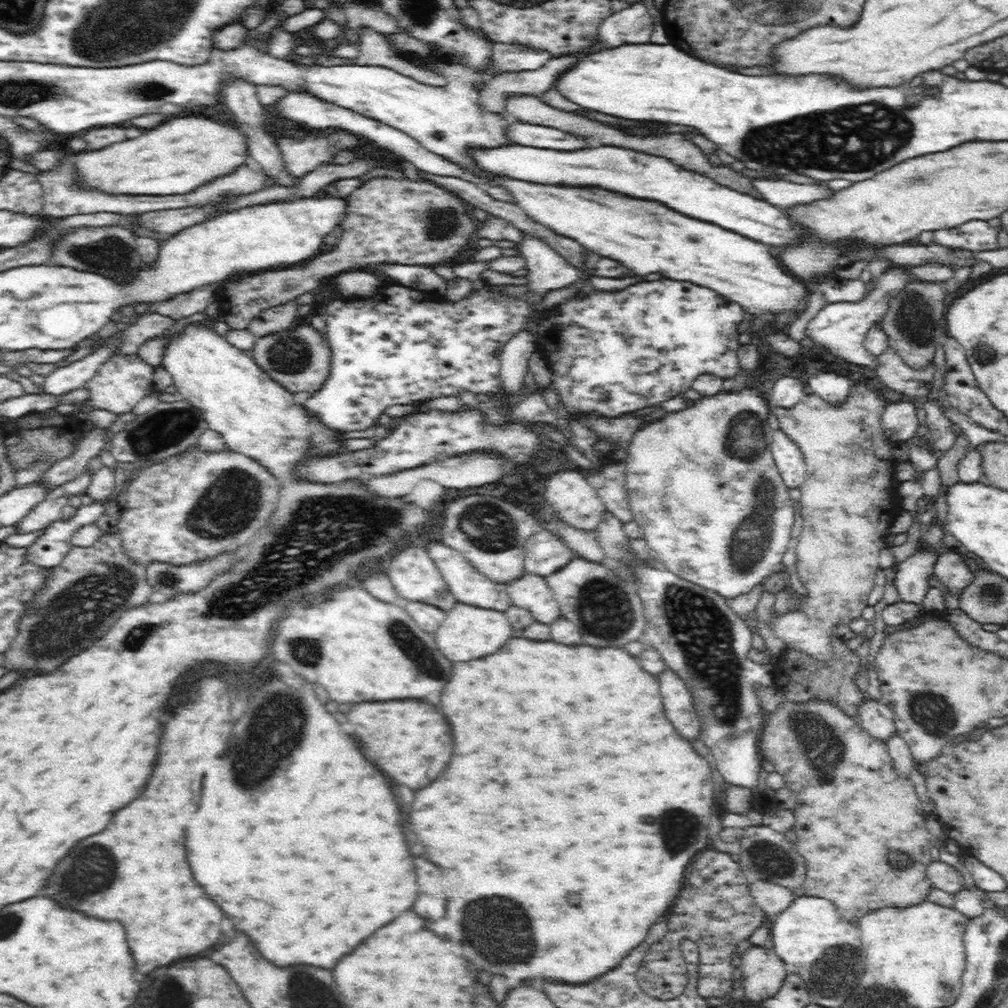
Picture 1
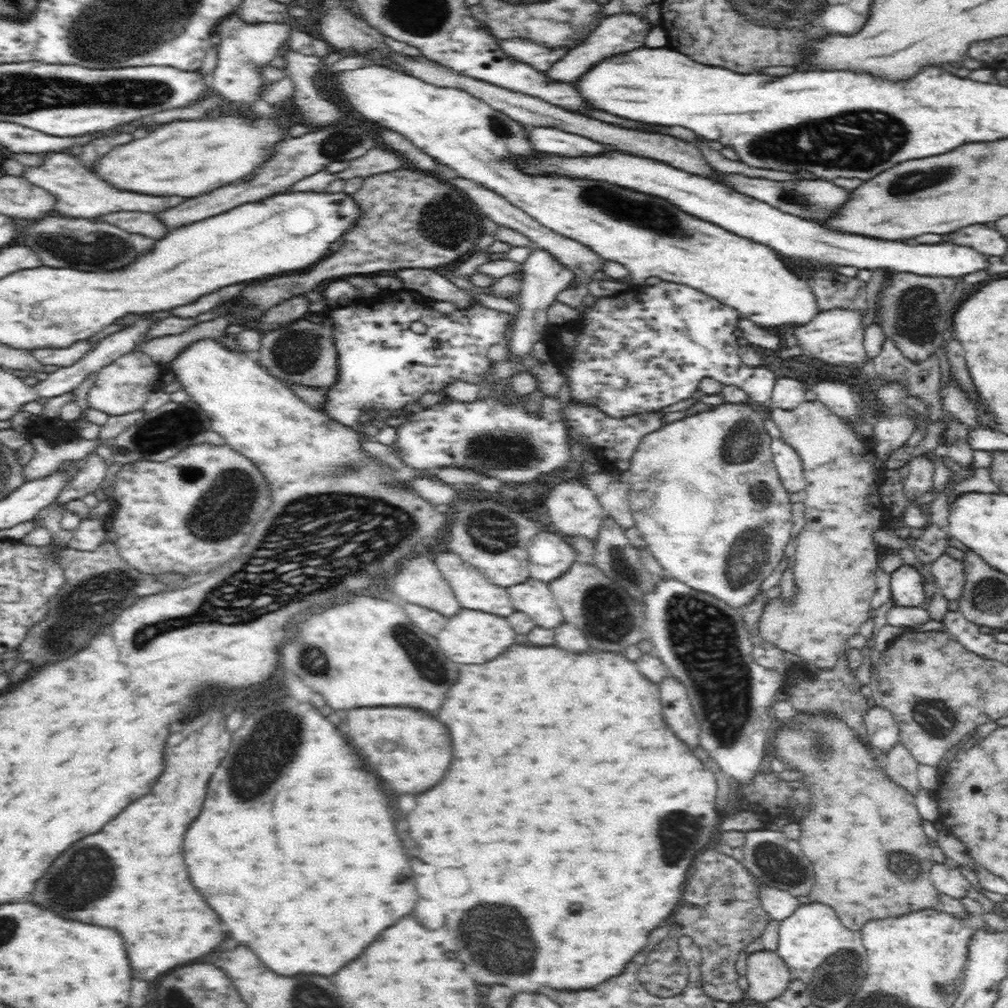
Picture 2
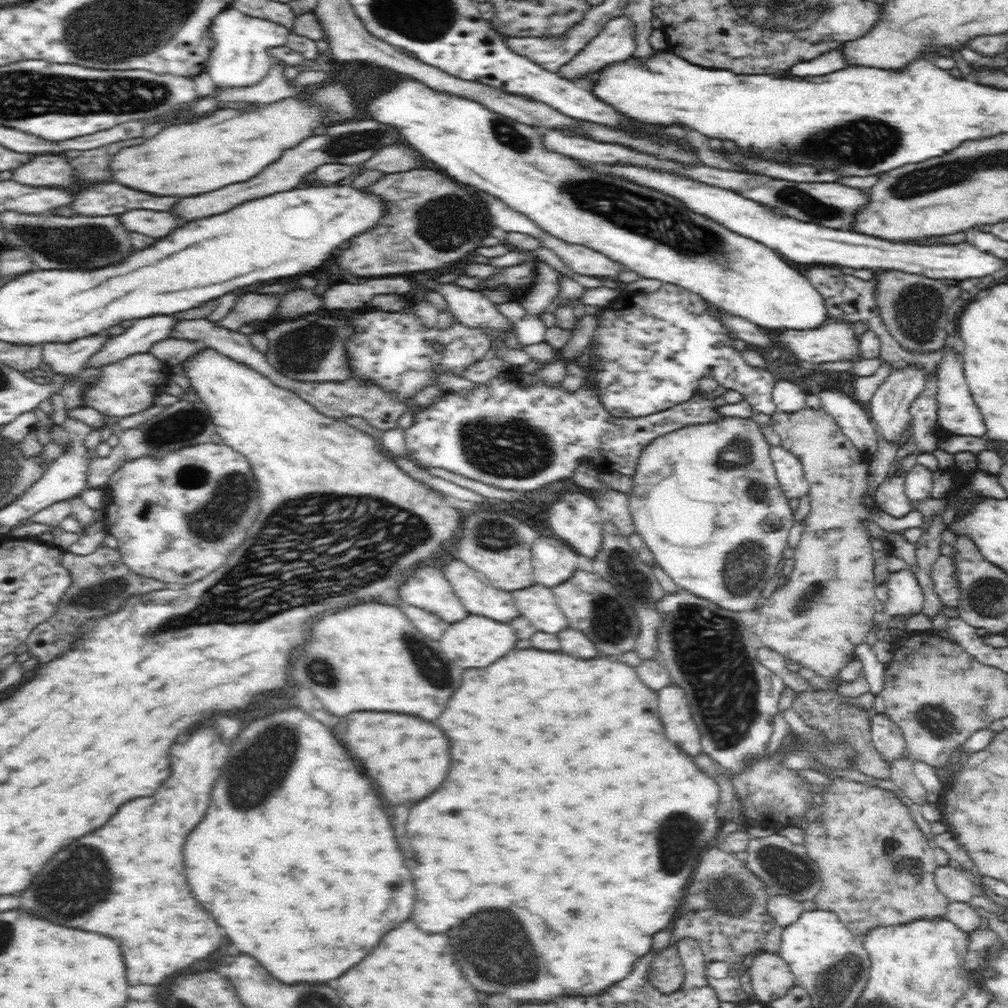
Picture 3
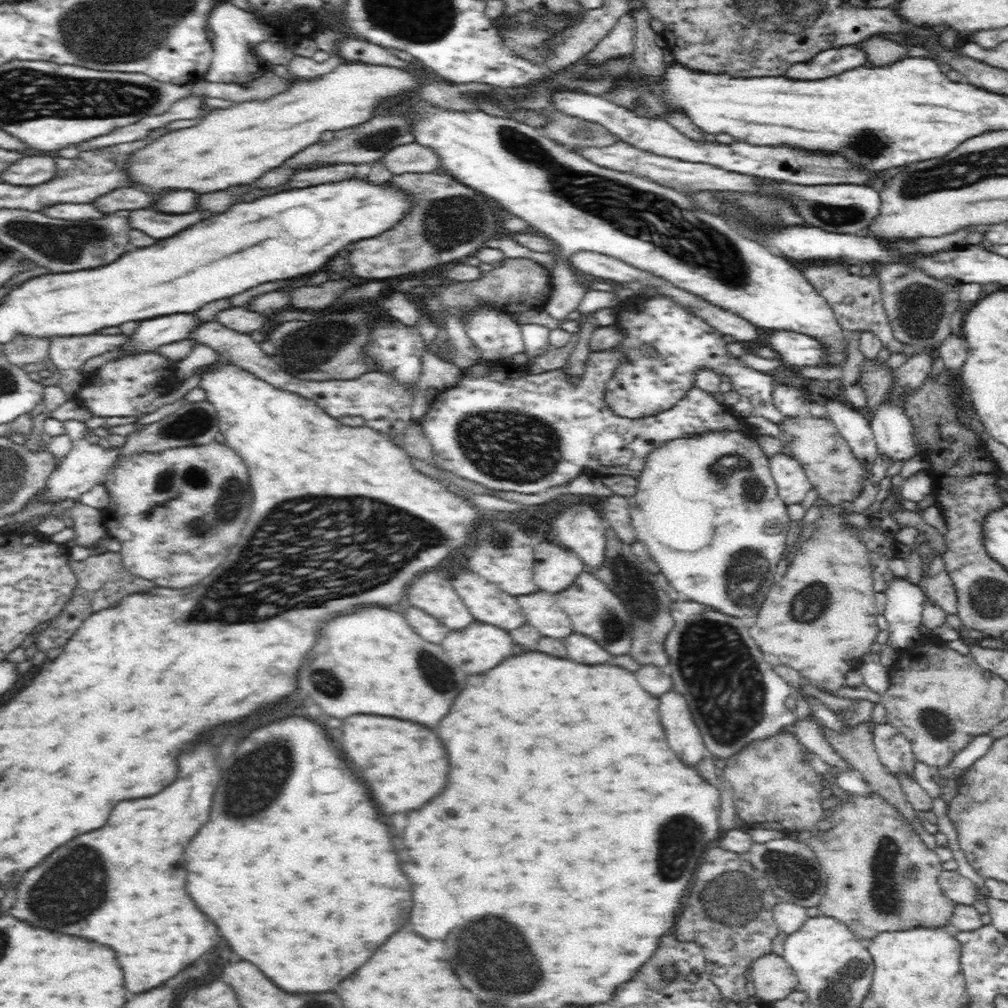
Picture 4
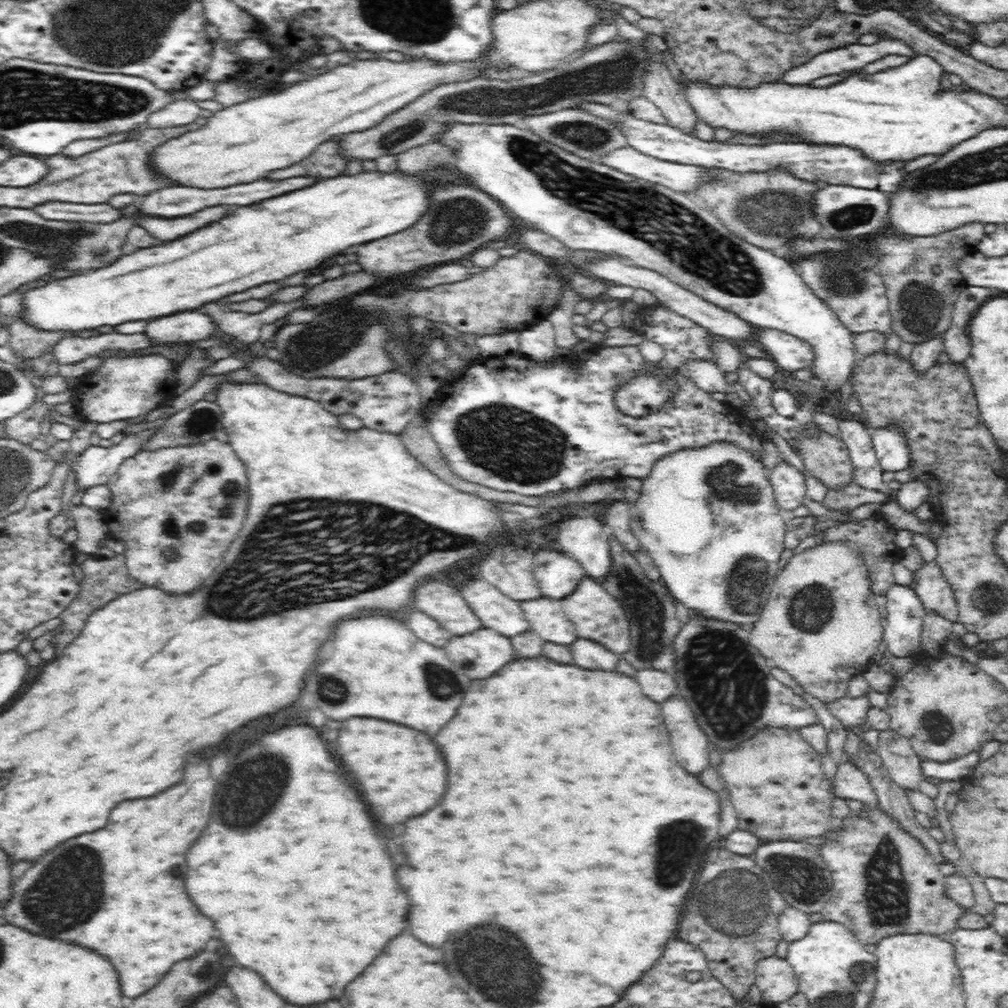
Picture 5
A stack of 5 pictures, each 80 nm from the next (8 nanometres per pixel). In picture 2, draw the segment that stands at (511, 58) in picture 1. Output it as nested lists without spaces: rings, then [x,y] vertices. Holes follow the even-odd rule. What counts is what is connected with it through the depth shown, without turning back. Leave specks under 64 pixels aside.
[[[511,38],[500,40],[500,47],[508,55],[512,55],[514,59],[530,63],[532,67],[536,67],[538,70],[548,71],[558,60],[568,56],[568,52],[574,46],[566,44],[549,47],[546,44],[538,43],[528,38]]]

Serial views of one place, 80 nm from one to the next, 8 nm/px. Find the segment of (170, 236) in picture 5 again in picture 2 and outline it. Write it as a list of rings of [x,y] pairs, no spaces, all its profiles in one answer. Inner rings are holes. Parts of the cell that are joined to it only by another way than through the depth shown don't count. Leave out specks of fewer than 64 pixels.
[[[116,212],[94,219],[108,220],[130,234],[144,234],[144,236],[150,236],[156,240],[168,234],[168,226],[152,212]]]

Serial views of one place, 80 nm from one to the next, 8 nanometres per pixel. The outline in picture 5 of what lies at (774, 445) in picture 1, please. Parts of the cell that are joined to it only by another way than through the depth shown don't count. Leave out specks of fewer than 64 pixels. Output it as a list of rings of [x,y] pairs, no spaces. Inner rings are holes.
[[[781,461],[768,471],[768,479],[775,503],[783,514],[788,515],[802,506],[807,488],[804,477],[792,465]]]

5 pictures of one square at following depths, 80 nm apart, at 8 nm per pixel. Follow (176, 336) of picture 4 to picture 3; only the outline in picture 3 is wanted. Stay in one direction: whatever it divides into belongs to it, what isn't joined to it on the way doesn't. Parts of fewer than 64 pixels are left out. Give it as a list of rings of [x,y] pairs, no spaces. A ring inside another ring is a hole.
[[[170,315],[136,319],[128,330],[112,336],[112,340],[90,358],[88,368],[99,369],[132,354],[150,353],[155,344],[174,338],[180,320],[178,316]]]

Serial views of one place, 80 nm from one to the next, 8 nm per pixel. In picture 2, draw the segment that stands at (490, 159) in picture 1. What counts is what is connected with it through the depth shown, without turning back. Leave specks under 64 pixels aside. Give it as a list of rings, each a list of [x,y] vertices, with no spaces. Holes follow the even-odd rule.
[[[612,152],[612,154],[606,154],[606,156],[602,156],[602,158],[566,158],[565,156],[555,156],[546,153],[546,156],[542,157],[550,157],[550,160],[534,158],[534,160],[530,160],[530,162],[520,162],[520,167],[526,169],[528,173],[564,173],[564,175],[570,175],[570,177],[600,178],[600,180],[616,182],[616,184],[620,184],[620,186],[632,186],[632,188],[636,188],[636,190],[644,190],[646,194],[662,196],[662,198],[668,199],[668,201],[674,203],[674,205],[680,207],[680,209],[686,211],[688,214],[724,227],[725,230],[733,234],[744,236],[744,238],[752,238],[754,242],[760,242],[760,244],[770,246],[770,248],[774,248],[774,251],[778,252],[780,256],[788,256],[788,258],[792,258],[792,260],[806,260],[806,262],[812,262],[812,264],[824,264],[824,266],[830,267],[834,265],[840,267],[850,266],[858,270],[868,269],[869,271],[884,268],[888,273],[895,271],[911,273],[918,278],[935,277],[936,279],[962,278],[962,276],[976,274],[976,272],[984,272],[984,270],[990,268],[990,258],[968,246],[959,246],[952,242],[928,245],[916,244],[911,241],[909,244],[906,244],[902,241],[888,241],[882,238],[870,238],[862,234],[849,234],[848,232],[831,230],[830,227],[826,227],[823,223],[808,221],[792,216],[791,214],[786,214],[765,202],[744,196],[744,194],[740,194],[733,188],[724,186],[712,178],[690,174],[664,162],[640,157],[631,153],[624,152],[624,154],[618,154],[618,152]]]

